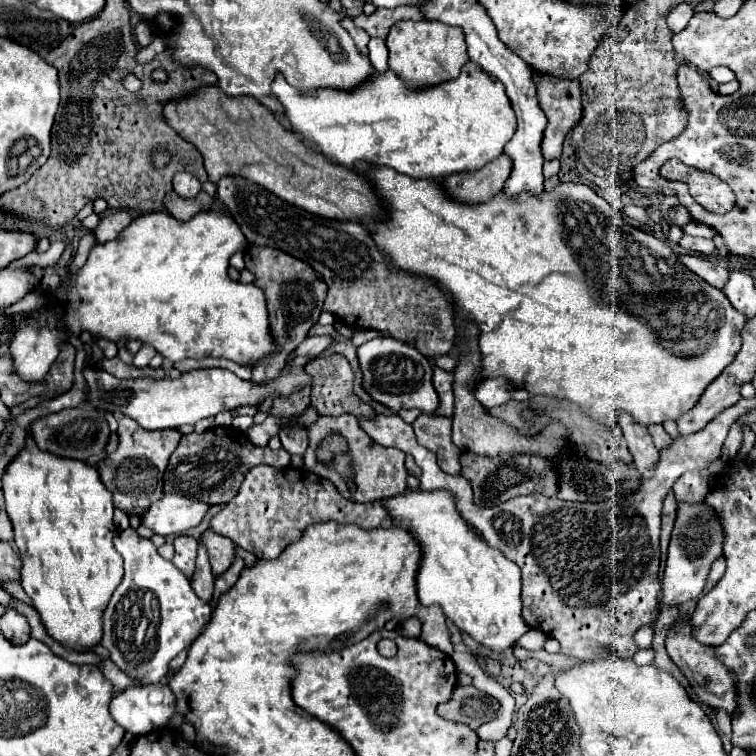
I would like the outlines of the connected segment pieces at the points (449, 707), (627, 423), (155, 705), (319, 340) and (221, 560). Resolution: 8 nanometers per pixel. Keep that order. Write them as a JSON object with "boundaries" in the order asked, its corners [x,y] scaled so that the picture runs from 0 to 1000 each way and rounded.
{"boundaries":[[[[606,906],[601,911],[601,919],[593,930],[582,930],[579,933],[579,943],[590,951],[606,954],[606,956],[616,956],[622,962],[632,962],[648,951],[656,948],[656,940],[661,938],[661,930],[632,914],[630,909],[611,909]]],[[[817,546],[817,549],[820,549],[817,557],[820,557],[823,573],[825,573],[825,583],[831,586],[839,612],[841,612],[844,623],[852,631],[857,631],[870,610],[870,594],[865,591],[862,578],[852,562],[841,560],[841,554],[836,554],[836,549],[831,549],[831,546]]],[[[222,906],[169,909],[148,919],[146,946],[164,967],[193,972],[214,964],[230,940],[230,919]]],[[[405,446],[402,454],[397,454],[397,459],[392,459],[389,470],[407,470],[407,472],[418,472],[423,470],[434,456],[437,456],[437,446]]],[[[272,700],[267,705],[265,716],[267,716],[267,721],[275,729],[275,737],[278,737],[278,747],[280,747],[283,761],[296,758],[304,750],[307,739],[310,739],[310,718],[302,710],[294,710],[294,708],[280,705],[278,700]]]]}

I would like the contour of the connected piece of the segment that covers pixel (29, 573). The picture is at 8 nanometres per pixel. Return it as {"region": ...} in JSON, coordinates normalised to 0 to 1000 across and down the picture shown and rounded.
{"region":[[[34,575],[34,589],[13,610],[3,628],[3,649],[8,679],[19,697],[19,718],[29,737],[29,776],[42,792],[45,806],[53,811],[56,824],[66,843],[87,856],[111,861],[135,843],[135,808],[143,800],[153,774],[161,769],[161,737],[151,729],[148,713],[153,694],[148,689],[148,652],[138,647],[132,626],[124,615],[103,607],[85,607],[63,597],[53,597]]]}

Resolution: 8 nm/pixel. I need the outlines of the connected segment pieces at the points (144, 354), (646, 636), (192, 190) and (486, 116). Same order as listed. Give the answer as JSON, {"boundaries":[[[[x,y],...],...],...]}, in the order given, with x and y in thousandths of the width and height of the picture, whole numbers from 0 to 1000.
{"boundaries":[[[[188,456],[188,462],[177,470],[177,483],[180,483],[180,485],[193,485],[193,483],[198,480],[198,475],[206,472],[206,470],[209,470],[209,464],[206,464],[204,459]]],[[[849,829],[847,835],[841,835],[839,848],[841,848],[844,858],[857,858],[860,851],[862,851],[862,843],[865,843],[865,832],[862,829]]],[[[233,229],[230,231],[230,253],[243,261],[243,263],[251,263],[257,258],[262,258],[267,253],[267,245],[265,239],[257,234],[257,231],[249,231],[249,229]]],[[[624,81],[611,89],[606,104],[561,118],[545,118],[534,112],[534,107],[524,97],[519,97],[519,91],[511,91],[508,99],[503,99],[503,94],[500,99],[495,97],[492,104],[484,104],[481,110],[476,110],[476,115],[468,115],[466,120],[397,120],[381,112],[376,99],[365,99],[357,115],[362,128],[373,136],[378,147],[386,176],[397,179],[402,189],[418,194],[431,210],[439,210],[439,216],[450,216],[452,221],[466,224],[474,213],[484,213],[489,218],[519,221],[526,229],[548,237],[579,237],[598,229],[632,226],[635,221],[664,205],[667,192],[683,173],[683,155],[675,142],[675,131],[669,128],[667,112]]]]}

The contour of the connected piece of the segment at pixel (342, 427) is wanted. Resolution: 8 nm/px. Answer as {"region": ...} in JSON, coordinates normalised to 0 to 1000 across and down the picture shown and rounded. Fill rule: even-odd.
{"region":[[[463,546],[450,549],[447,554],[439,549],[421,549],[421,554],[407,562],[407,594],[402,599],[402,620],[439,636],[450,655],[455,660],[466,660],[474,665],[487,665],[487,663],[500,663],[508,655],[524,655],[537,647],[537,634],[540,634],[540,620],[536,618],[537,602],[528,594],[519,591],[505,591],[503,586],[497,589],[495,581],[487,578],[487,573],[474,562],[471,552]],[[439,570],[447,570],[450,575],[458,578],[460,583],[460,599],[447,599],[439,604],[439,610],[426,612],[418,604],[418,594],[429,583],[429,578]]]}

